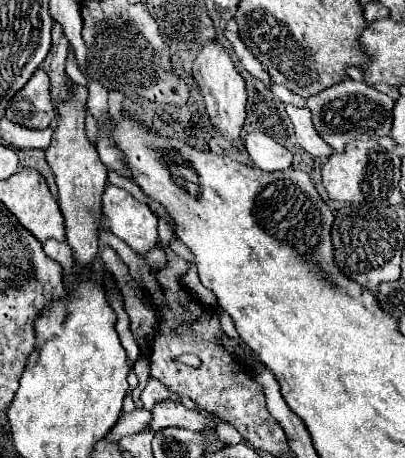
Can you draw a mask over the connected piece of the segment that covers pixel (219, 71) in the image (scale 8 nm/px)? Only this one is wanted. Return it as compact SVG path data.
M220 42L204 44L194 60L192 74L194 74L196 82L200 84L210 122L220 128L224 138L232 140L240 150L244 150L242 140L240 140L240 130L242 130L242 124L246 118L246 110L244 110L246 108L246 90L244 90L244 78L234 68L228 50Z

